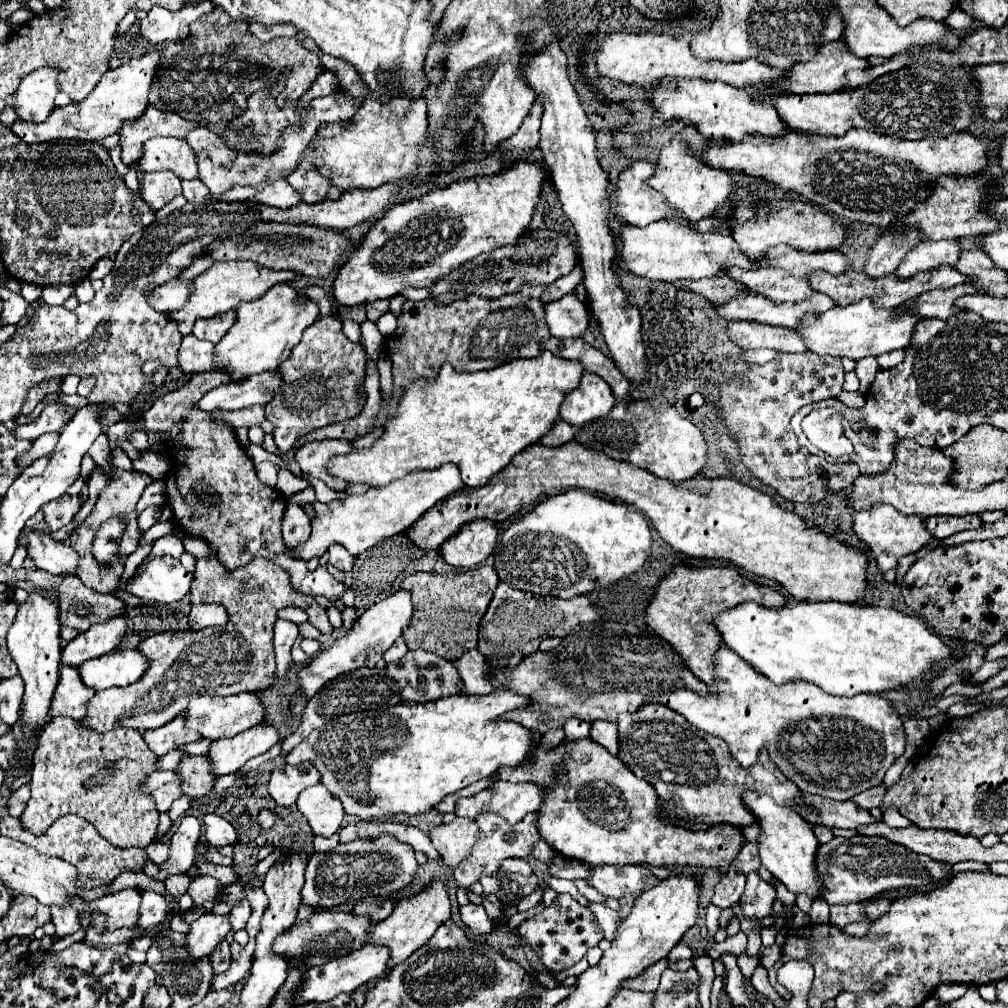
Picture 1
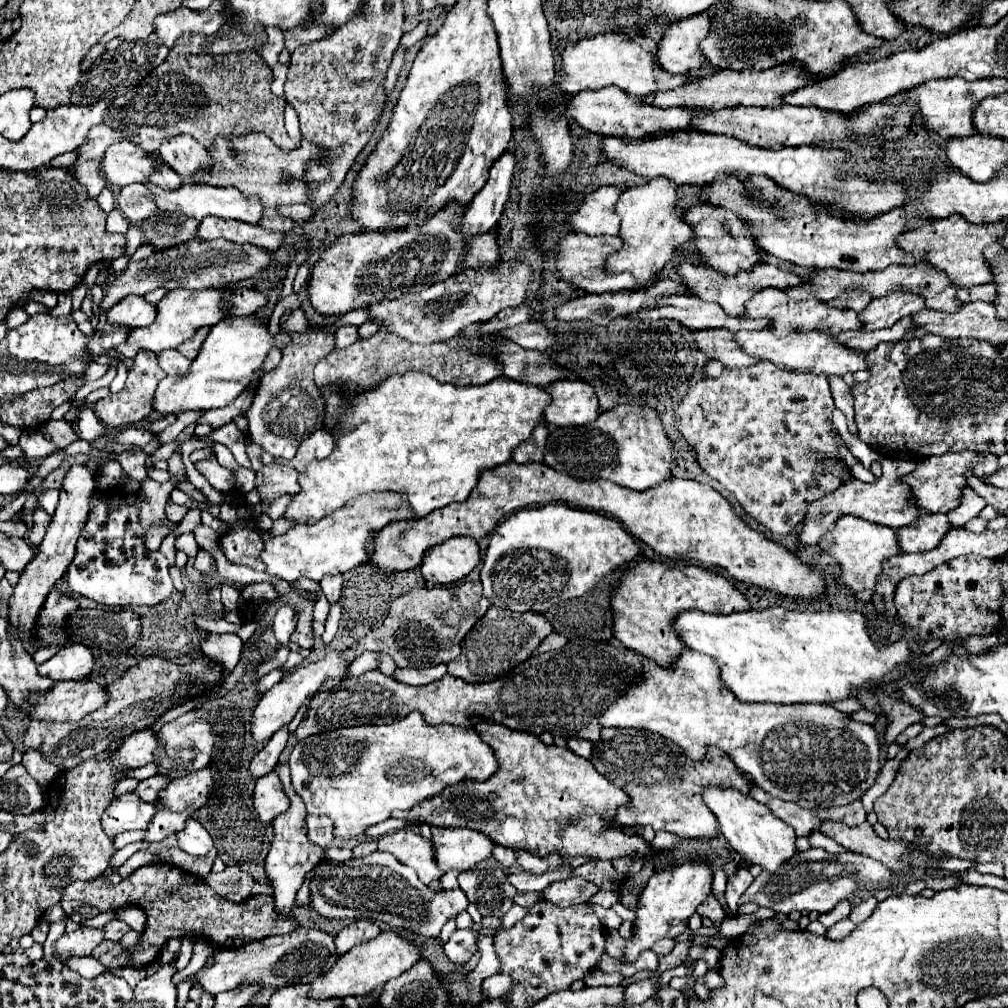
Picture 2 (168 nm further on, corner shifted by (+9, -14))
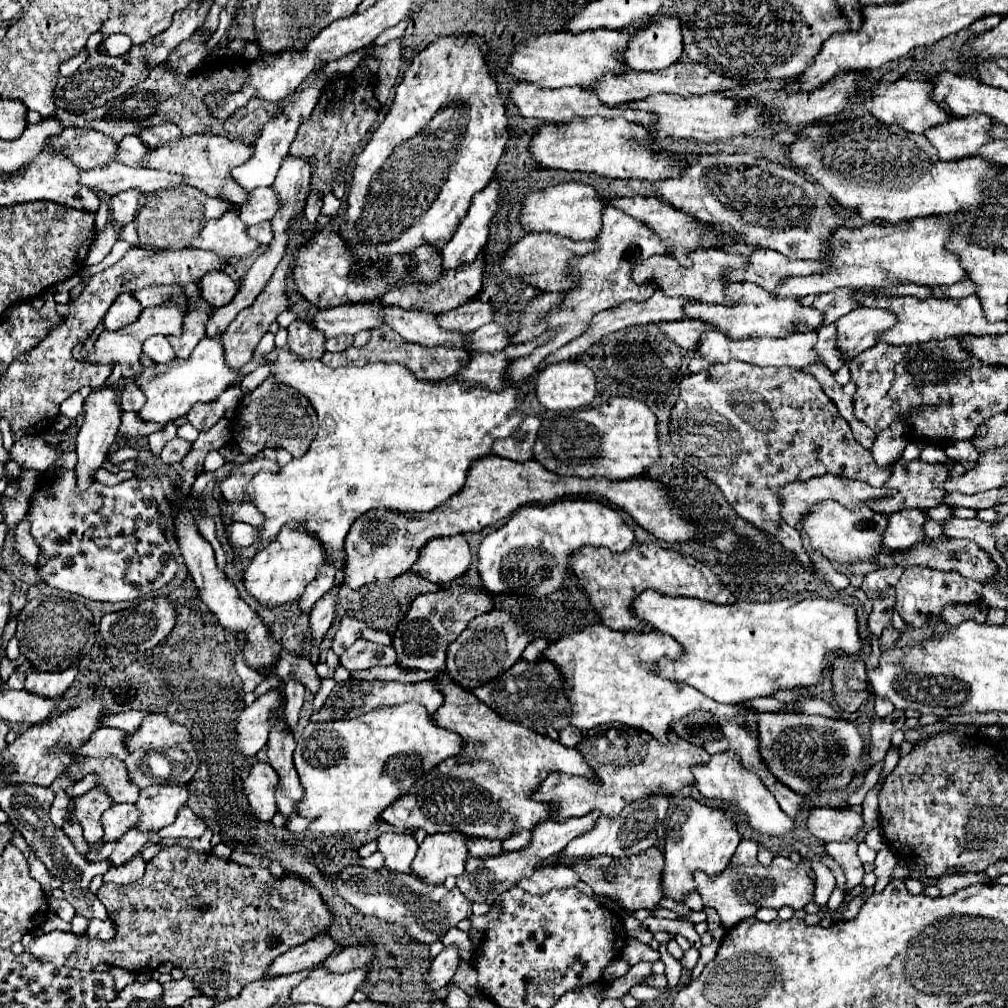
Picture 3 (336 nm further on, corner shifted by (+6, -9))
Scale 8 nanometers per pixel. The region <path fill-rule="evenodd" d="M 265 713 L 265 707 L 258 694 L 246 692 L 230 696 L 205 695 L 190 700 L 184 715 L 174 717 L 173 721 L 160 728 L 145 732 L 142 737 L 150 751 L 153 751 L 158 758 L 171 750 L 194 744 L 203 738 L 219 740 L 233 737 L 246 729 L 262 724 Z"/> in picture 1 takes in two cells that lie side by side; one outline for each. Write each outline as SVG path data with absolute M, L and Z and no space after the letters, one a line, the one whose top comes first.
M246 692L230 696L205 695L193 698L188 702L184 716L186 717L186 728L193 729L204 738L219 740L233 737L246 729L262 724L265 713L265 707L258 694Z
M180 715L173 718L169 724L162 725L142 734L143 740L158 757L166 755L167 752L183 747L187 744L194 744L195 741L203 739L198 732L186 728L186 717Z

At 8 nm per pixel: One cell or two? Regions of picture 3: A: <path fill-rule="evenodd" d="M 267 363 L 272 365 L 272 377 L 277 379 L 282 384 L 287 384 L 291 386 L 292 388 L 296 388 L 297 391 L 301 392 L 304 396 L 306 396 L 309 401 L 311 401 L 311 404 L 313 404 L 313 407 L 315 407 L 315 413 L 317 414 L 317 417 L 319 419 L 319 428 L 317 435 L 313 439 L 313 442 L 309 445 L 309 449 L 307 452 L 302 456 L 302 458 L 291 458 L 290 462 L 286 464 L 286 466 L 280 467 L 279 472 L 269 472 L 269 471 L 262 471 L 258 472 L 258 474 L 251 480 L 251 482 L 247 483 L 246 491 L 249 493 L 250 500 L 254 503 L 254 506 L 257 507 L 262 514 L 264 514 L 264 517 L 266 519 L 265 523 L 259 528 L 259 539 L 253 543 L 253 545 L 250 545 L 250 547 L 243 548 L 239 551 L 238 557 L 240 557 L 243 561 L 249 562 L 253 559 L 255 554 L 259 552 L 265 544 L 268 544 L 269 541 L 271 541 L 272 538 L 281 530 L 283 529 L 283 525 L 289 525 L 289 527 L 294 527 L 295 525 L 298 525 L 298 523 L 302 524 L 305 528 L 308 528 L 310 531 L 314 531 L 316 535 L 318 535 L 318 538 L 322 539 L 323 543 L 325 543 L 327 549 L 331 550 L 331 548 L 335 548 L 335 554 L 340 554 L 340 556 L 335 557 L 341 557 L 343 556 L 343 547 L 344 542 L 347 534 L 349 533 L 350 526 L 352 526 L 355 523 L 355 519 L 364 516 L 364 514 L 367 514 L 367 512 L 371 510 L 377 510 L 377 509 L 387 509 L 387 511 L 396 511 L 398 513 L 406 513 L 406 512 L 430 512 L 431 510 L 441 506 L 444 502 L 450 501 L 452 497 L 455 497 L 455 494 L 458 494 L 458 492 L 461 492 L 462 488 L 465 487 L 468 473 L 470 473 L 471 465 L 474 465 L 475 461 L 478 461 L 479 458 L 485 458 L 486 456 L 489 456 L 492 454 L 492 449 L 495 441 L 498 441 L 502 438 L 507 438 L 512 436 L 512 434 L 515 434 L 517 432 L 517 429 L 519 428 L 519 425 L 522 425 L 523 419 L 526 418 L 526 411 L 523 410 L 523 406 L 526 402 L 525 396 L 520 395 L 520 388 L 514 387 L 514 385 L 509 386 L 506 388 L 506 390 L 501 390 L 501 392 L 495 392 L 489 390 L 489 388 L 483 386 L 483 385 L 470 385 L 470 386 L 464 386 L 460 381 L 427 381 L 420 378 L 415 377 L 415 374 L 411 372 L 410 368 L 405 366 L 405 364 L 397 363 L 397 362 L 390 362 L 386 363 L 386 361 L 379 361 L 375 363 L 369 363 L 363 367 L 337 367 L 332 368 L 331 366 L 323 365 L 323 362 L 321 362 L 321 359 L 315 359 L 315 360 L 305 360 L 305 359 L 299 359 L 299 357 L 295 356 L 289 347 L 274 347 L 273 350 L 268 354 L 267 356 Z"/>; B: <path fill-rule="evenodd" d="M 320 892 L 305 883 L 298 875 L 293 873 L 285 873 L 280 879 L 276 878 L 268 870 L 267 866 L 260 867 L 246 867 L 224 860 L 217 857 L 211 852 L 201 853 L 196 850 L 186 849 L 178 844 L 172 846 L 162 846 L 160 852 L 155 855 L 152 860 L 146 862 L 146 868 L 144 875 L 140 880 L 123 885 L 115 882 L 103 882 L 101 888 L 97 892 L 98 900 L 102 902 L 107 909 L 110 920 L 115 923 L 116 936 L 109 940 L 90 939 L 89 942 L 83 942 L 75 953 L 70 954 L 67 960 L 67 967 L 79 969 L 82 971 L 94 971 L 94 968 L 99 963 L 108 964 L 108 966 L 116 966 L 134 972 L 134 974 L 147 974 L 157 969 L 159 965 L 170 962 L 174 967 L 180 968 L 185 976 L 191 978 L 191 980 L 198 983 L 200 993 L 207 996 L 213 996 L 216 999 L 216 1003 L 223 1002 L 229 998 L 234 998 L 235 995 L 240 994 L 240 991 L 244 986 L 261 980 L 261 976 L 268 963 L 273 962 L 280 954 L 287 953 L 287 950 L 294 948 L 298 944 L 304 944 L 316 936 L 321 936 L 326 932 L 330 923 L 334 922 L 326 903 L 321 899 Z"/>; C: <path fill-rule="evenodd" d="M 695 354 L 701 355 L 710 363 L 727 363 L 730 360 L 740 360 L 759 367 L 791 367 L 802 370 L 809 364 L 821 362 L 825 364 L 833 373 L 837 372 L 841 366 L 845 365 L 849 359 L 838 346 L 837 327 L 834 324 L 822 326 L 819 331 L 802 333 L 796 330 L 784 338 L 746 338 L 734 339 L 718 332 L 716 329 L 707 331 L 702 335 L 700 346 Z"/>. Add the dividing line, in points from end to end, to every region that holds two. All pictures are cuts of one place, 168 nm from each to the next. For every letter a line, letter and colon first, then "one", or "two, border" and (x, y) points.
A: one
B: one
C: two, border (817, 331), (817, 339), (813, 347), (821, 361)

